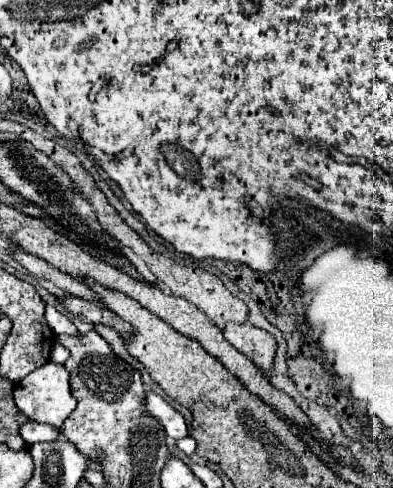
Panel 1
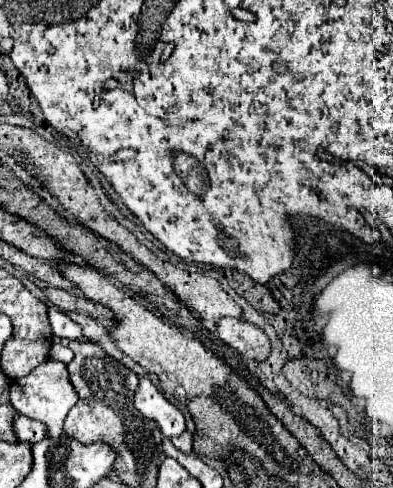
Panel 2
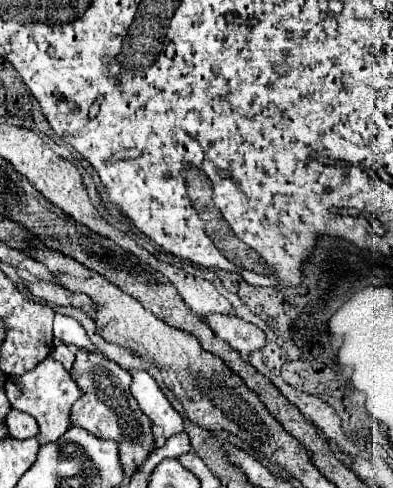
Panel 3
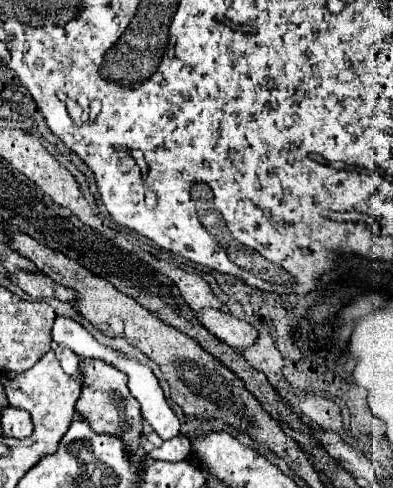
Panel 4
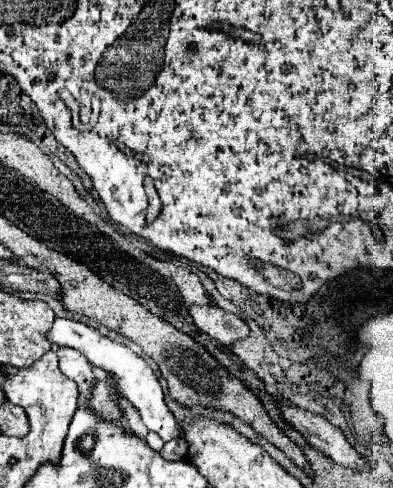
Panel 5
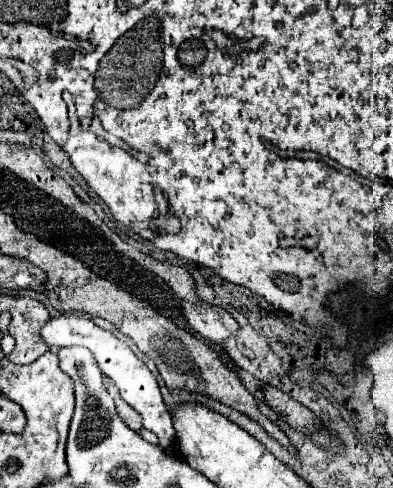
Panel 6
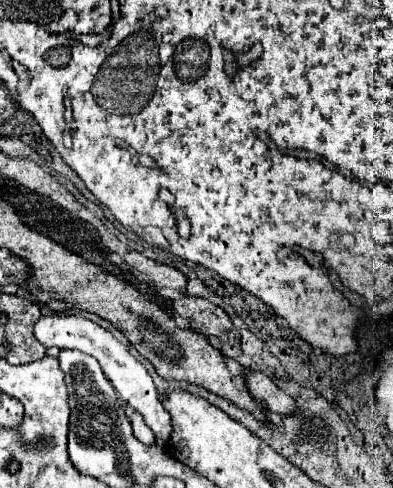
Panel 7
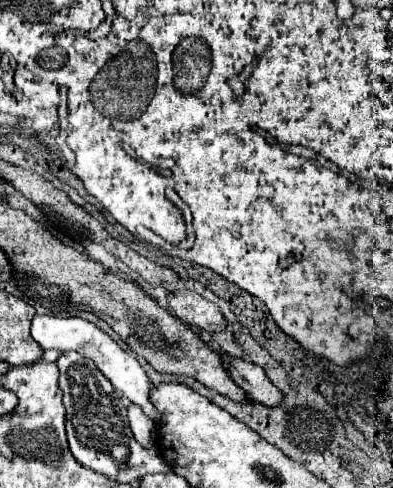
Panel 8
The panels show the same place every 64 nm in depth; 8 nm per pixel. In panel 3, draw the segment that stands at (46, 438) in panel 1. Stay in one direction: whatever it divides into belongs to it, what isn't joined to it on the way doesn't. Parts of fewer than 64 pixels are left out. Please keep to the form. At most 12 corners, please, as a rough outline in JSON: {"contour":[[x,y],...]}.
{"contour":[[12,408],[6,416],[10,438],[32,438],[36,420]]}

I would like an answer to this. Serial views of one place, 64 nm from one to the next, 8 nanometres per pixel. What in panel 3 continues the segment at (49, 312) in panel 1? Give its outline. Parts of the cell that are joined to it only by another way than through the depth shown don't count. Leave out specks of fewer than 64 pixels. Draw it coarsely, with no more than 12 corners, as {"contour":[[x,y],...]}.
{"contour":[[56,314],[54,338],[98,352],[78,320]]}

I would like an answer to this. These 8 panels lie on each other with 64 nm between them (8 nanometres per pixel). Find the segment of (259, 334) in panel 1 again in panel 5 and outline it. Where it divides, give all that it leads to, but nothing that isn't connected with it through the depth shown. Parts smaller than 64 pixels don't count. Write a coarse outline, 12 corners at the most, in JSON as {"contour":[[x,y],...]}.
{"contour":[[190,306],[196,328],[232,346],[248,336],[248,326],[222,308]]}

